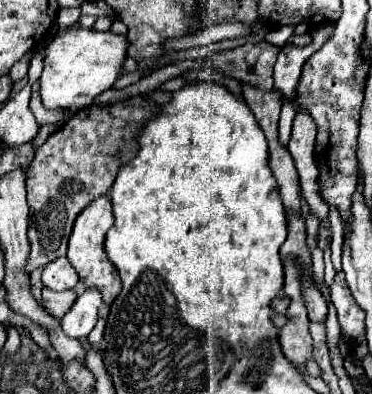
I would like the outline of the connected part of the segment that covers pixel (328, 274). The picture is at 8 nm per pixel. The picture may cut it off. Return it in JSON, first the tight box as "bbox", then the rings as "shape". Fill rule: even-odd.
{"bbox":[323,247,335,286],"shape":[[[330,247],[326,248],[323,251],[323,257],[324,257],[324,264],[325,264],[324,280],[325,282],[327,282],[327,286],[331,286],[331,284],[333,284],[333,278],[335,278],[335,268],[333,268],[333,264],[331,261]]]}

